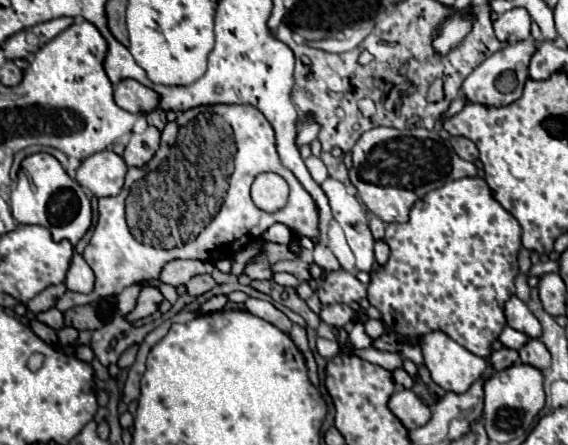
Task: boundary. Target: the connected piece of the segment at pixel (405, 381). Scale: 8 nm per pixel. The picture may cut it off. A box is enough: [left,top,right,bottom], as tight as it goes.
[392,368,414,388]

